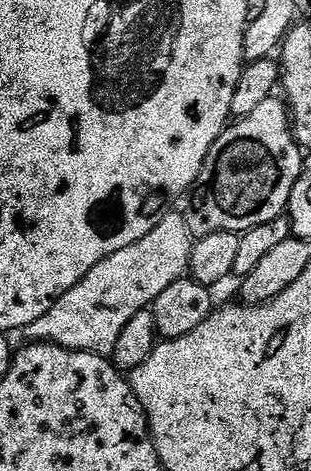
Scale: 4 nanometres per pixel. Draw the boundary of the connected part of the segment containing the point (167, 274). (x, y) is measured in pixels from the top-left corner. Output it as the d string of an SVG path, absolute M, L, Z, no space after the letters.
M166 212L165 218L155 227L155 231L150 231L148 235L143 235L143 239L131 243L131 247L123 247L123 251L107 255L103 263L95 263L95 267L91 267L91 271L87 271L87 275L83 275L83 279L79 279L79 283L75 283L75 287L71 287L71 291L63 295L63 299L53 304L47 315L35 319L35 323L23 330L24 336L29 336L28 340L33 343L48 343L84 353L98 353L100 357L112 355L115 343L119 343L123 327L131 323L131 318L139 315L139 311L150 308L153 301L159 299L159 295L163 295L167 287L171 287L171 283L175 283L189 272L195 238L191 227L187 227L184 212L173 212Z

